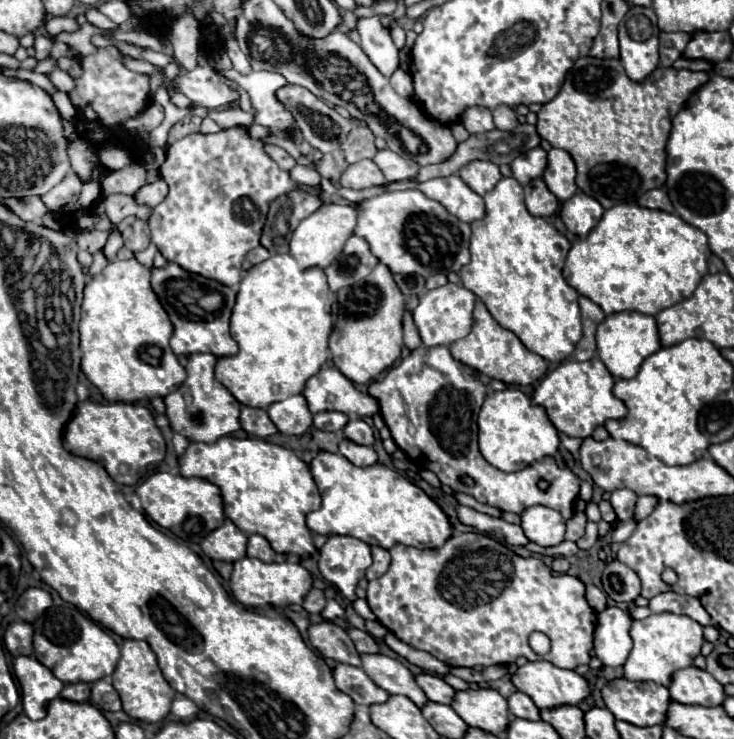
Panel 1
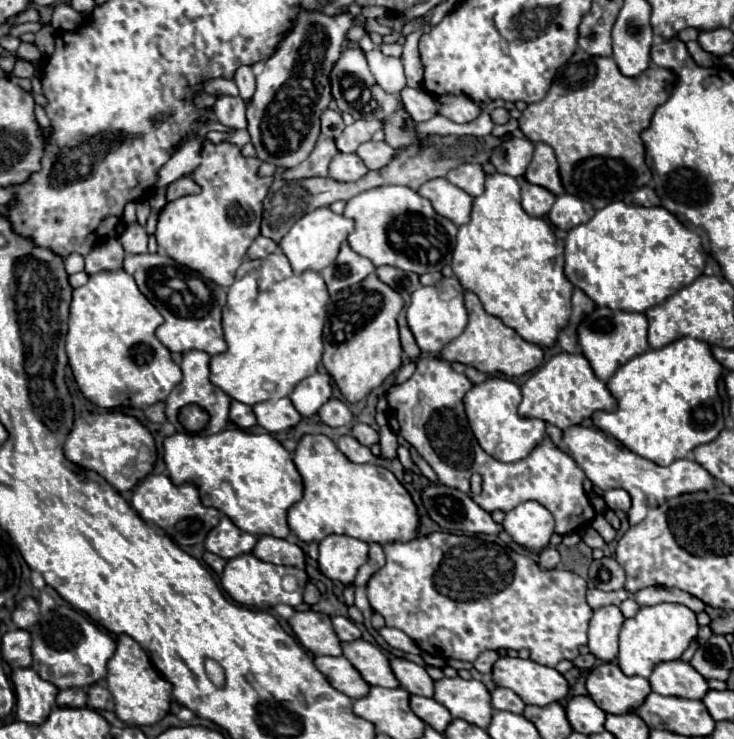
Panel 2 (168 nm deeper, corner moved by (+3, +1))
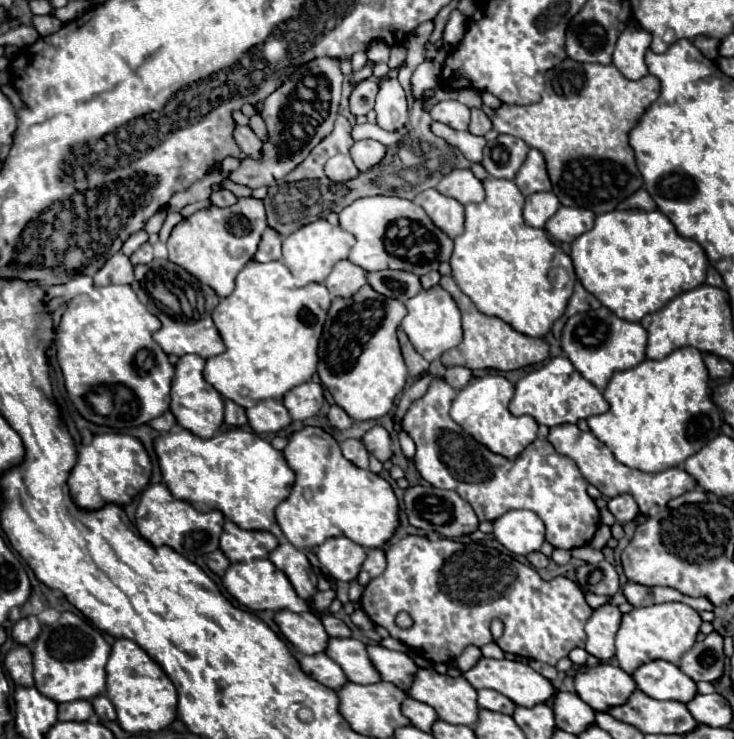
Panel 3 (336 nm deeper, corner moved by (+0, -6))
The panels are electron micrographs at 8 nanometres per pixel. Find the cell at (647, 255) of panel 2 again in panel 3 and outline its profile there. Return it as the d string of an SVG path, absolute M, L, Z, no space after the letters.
M615 209L599 215L593 229L579 235L571 243L571 259L581 285L625 321L641 321L647 313L659 311L679 293L703 285L708 266L703 247L693 239L681 237L667 215L663 215L661 211L647 213L639 209Z

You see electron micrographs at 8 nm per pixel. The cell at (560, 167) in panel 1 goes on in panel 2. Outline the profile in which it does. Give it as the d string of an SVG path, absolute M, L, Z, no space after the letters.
M538 142L534 146L534 156L532 162L528 164L524 178L530 184L538 184L544 186L546 190L550 190L552 194L562 194L562 186L560 186L560 174L558 174L558 166L556 166L556 156L552 154L552 148L544 142Z

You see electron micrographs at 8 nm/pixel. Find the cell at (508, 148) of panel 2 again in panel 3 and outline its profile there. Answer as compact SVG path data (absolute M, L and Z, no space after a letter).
M499 135L495 141L487 141L481 165L491 177L515 179L515 173L521 169L527 153L529 147L525 141L511 135Z

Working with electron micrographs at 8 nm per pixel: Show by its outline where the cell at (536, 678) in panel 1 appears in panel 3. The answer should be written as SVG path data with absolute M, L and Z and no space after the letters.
M481 659L471 671L463 673L463 677L475 687L475 689L493 689L499 691L501 695L509 697L515 705L521 707L535 707L539 703L547 703L553 695L555 695L555 687L551 685L549 679L545 679L543 675L539 675L537 671L533 671L527 663L519 663L519 661L509 661L509 659Z

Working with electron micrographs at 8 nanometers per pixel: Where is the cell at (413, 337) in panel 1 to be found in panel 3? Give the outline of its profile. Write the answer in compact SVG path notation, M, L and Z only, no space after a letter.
M399 329L399 343L401 343L401 351L403 351L403 357L405 357L405 365L409 369L409 375L411 377L421 377L427 373L427 367L429 367L429 361L419 357L419 353L415 353L409 337L403 333L403 329Z

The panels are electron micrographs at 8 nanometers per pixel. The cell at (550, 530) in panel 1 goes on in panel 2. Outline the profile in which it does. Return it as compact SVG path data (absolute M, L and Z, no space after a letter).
M524 502L506 512L502 528L520 546L542 550L550 544L550 536L554 534L554 518L538 502Z

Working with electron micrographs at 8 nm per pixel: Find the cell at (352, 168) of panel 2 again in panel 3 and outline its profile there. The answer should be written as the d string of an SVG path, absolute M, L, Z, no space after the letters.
M335 155L327 161L325 175L335 183L337 181L349 181L351 177L359 175L359 169L355 169L355 163L351 161L349 155Z

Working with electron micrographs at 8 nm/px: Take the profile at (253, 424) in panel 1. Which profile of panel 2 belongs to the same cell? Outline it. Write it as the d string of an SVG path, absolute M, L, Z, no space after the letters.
M232 400L230 404L230 420L240 428L250 428L256 424L256 416L252 414L252 406Z

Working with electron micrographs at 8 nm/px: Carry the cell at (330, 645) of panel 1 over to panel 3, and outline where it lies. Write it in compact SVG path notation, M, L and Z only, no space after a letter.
M279 611L275 615L275 623L279 625L281 633L289 643L295 645L299 653L315 655L323 653L327 649L329 635L313 611L305 613L291 613L291 611Z

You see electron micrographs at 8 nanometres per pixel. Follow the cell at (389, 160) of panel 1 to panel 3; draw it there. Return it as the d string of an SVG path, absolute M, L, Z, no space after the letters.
M371 139L355 141L351 147L351 159L355 161L359 171L367 171L385 157L385 151L387 151L387 147L381 145L379 141L371 141Z

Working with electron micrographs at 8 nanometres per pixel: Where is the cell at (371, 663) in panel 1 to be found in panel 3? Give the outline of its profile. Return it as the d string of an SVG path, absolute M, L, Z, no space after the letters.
M329 639L327 651L325 651L335 663L341 665L347 679L351 683L359 685L373 685L379 683L381 677L377 669L373 667L367 647L357 639Z

